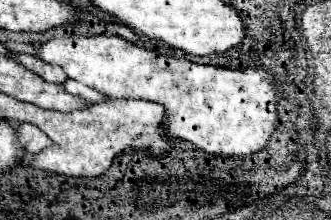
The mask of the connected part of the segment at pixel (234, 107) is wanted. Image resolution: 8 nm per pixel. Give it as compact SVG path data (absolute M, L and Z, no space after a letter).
M60 35L44 43L34 43L36 57L44 63L64 69L68 79L84 83L108 97L134 97L160 103L166 109L166 133L176 139L184 139L198 149L214 155L252 155L266 147L272 131L276 129L276 95L272 77L262 69L224 69L214 65L200 65L186 59L166 57L156 51L146 51L122 37L110 35Z

